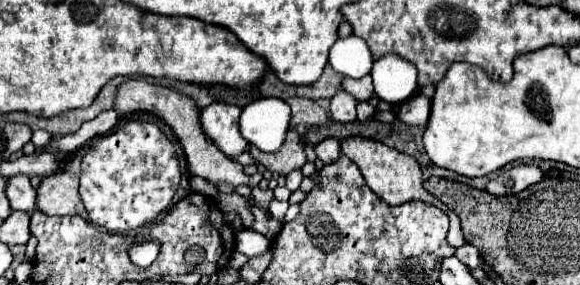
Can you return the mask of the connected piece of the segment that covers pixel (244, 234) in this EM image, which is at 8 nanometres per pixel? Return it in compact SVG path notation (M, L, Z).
M241 228L235 232L235 252L241 252L249 258L265 254L267 248L271 246L271 240L255 230L249 228Z

